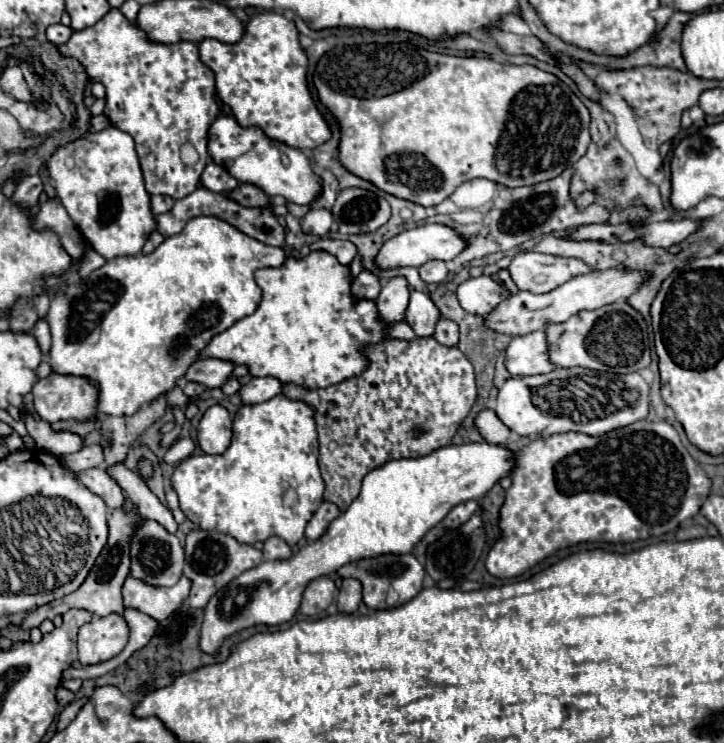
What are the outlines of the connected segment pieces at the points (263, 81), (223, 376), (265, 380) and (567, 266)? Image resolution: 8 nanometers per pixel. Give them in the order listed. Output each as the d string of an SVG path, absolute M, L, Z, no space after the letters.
M267 11L249 17L245 33L237 43L221 43L217 39L203 39L199 43L199 57L215 73L217 95L223 103L233 109L233 115L241 127L259 127L263 133L275 141L287 143L295 149L315 149L331 137L331 131L317 111L309 87L307 87L307 55L299 45L299 33L291 19L285 19L279 13Z
M199 359L191 369L187 369L185 379L201 383L205 387L221 387L233 371L233 363L223 361L223 359Z
M253 377L247 385L241 387L241 403L243 405L255 405L273 399L281 393L281 383L275 377Z
M519 253L509 265L511 279L521 291L549 293L575 275L590 271L589 265L575 257L555 257L543 253Z

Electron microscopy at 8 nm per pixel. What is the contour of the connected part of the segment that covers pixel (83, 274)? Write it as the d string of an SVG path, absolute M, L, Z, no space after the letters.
M90 249L81 260L80 270L78 271L79 276L81 279L86 279L91 272L102 267L105 263L106 259L95 250Z

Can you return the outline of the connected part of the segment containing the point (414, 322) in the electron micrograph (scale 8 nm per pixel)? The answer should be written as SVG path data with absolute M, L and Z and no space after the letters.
M413 291L409 307L405 311L405 321L411 325L411 329L419 337L429 337L435 331L437 319L439 319L439 309L435 309L431 297L423 291Z

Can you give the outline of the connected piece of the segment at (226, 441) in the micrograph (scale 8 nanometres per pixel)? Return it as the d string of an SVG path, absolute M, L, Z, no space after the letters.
M213 405L205 411L205 415L199 421L197 427L197 439L207 455L219 455L227 451L227 445L231 445L231 415L225 407Z

